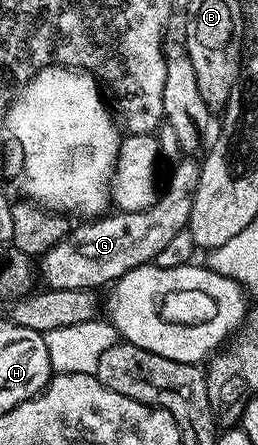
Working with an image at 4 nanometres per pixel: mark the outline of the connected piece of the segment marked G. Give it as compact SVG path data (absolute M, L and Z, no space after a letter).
M183 159L187 161L176 160L175 166L171 169L171 174L166 174L165 184L155 201L145 211L136 213L112 212L110 215L96 217L94 219L84 220L79 225L72 228L64 235L57 244L49 247L49 251L43 254L37 265L37 273L43 276L43 285L48 289L93 289L102 290L112 283L119 281L121 275L133 271L142 265L150 265L154 262L155 256L163 250L179 233L184 232L187 228L187 220L193 211L193 195L197 191L197 183L201 179L199 170L200 162L195 159Z

